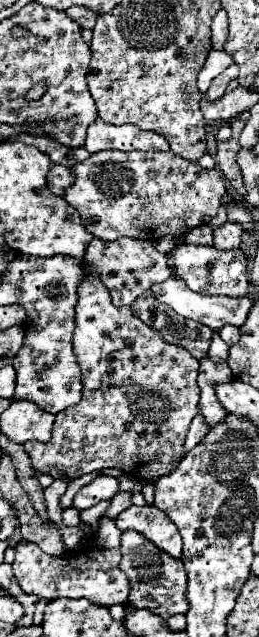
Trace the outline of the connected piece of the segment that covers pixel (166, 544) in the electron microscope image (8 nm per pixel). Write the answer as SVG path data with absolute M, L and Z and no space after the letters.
M129 506L119 514L115 520L121 532L125 530L139 530L153 542L159 550L165 550L173 558L181 558L181 534L177 526L155 506Z

